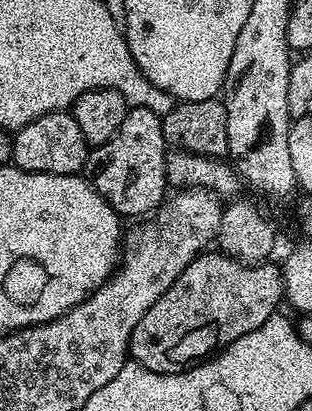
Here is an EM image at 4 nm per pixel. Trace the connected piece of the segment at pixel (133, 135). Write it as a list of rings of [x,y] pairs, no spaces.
[[[137,105],[128,108],[125,119],[121,119],[121,127],[117,127],[113,139],[94,146],[88,152],[85,177],[120,218],[142,218],[144,215],[154,214],[168,196],[168,154],[169,146],[163,138],[162,116],[149,111],[144,105]]]

